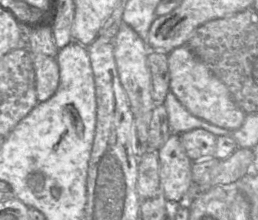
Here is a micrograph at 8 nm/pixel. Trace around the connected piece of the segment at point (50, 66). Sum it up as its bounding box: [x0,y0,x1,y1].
[31,53,59,102]

